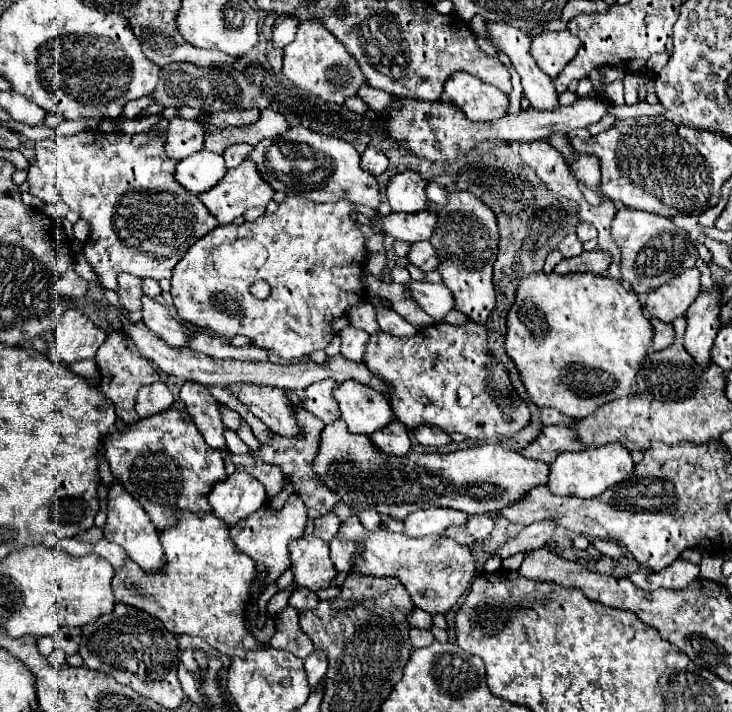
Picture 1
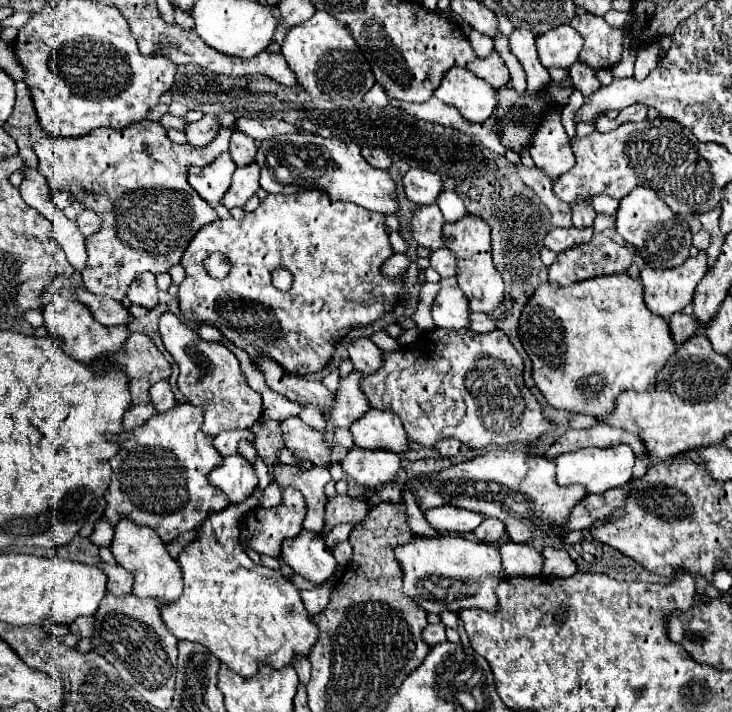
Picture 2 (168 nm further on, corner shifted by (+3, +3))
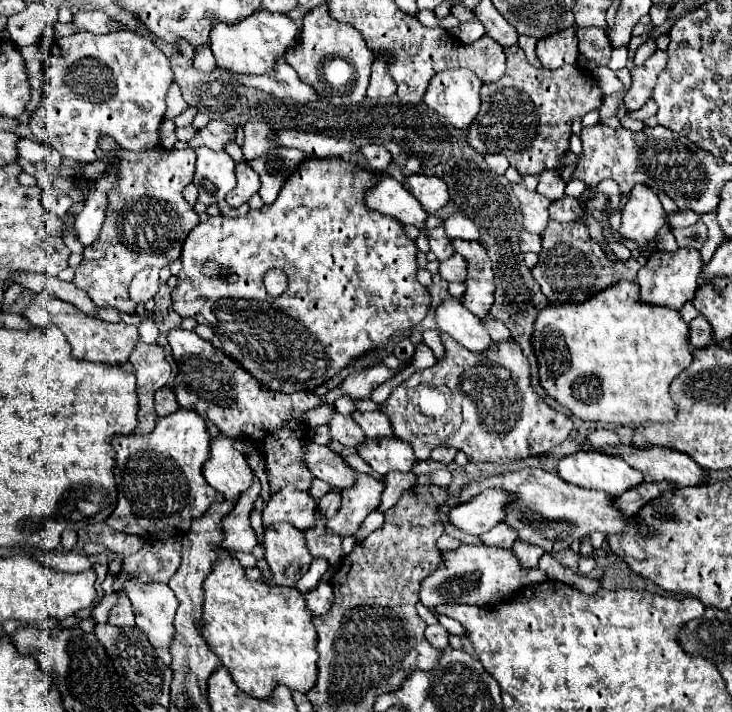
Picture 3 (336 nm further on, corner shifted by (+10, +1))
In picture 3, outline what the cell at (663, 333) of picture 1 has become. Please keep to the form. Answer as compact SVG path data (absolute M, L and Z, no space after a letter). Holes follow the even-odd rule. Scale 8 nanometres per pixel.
M698 315L688 325L690 325L690 339L688 339L688 343L690 343L692 349L700 349L700 347L706 347L706 345L712 343L712 335L710 335L712 331L710 331L710 325L708 325L704 315Z

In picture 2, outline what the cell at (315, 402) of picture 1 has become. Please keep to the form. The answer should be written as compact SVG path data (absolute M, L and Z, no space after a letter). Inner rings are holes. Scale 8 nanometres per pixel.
M357 371L341 379L339 393L337 393L337 405L333 405L333 409L329 411L323 411L335 427L349 429L351 423L361 419L371 409L369 399L359 387L359 381L361 381L361 373Z

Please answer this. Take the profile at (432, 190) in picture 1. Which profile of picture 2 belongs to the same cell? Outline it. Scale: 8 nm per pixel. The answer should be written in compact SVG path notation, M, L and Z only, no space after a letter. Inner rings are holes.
M443 191L437 205L439 205L447 223L457 223L459 219L463 219L467 215L467 209L465 209L463 201L451 191Z

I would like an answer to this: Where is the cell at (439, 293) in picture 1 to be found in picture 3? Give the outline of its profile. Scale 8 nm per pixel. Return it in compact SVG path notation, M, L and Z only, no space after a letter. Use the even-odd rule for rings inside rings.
M446 297L434 309L436 325L452 339L462 343L470 351L486 351L494 341L486 333L482 321L460 303L460 299Z

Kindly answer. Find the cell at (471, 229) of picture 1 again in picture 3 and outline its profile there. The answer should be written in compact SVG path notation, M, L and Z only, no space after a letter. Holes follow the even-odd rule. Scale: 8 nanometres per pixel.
M452 239L452 247L468 263L466 291L462 303L478 317L484 319L494 305L494 273L486 249L478 241Z

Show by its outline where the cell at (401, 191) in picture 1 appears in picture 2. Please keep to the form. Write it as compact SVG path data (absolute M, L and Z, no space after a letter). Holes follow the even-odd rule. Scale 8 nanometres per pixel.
M409 169L403 177L405 195L417 205L433 205L443 191L439 175L425 169Z

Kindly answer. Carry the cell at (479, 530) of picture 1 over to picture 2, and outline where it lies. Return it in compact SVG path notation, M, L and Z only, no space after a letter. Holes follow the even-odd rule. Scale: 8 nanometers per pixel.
M489 517L487 521L483 521L475 531L473 535L479 539L479 541L487 541L487 543L495 543L499 541L503 535L505 535L505 525L493 517Z

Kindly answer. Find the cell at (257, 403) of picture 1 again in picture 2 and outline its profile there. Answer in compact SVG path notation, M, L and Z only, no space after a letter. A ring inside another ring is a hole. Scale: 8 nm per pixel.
M297 417L283 421L283 439L285 447L297 457L311 461L315 467L331 467L331 451L323 439L323 433L311 429Z

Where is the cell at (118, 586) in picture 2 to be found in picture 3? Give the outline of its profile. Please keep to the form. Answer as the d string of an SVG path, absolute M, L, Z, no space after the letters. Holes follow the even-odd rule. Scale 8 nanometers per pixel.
M120 593L118 603L112 607L108 623L118 625L118 627L134 627L134 613L132 613L132 605L130 599L126 595Z

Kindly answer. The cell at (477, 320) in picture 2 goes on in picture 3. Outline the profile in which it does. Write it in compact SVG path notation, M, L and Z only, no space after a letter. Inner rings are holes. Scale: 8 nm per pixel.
M488 321L488 323L484 323L484 327L486 327L486 331L492 335L492 339L494 341L502 341L502 339L512 339L510 337L510 331L500 323L500 321Z

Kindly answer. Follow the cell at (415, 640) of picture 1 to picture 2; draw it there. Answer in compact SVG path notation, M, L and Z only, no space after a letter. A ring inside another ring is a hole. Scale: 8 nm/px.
M437 623L437 625L427 625L425 627L425 633L423 633L425 641L429 641L429 645L437 645L437 643L443 643L447 637L445 637L445 625L443 623Z

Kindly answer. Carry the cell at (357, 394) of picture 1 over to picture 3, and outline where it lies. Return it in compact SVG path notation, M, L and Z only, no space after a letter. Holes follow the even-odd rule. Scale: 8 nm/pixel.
M398 437L366 439L356 447L356 453L380 475L390 471L410 471L416 461L412 447Z

